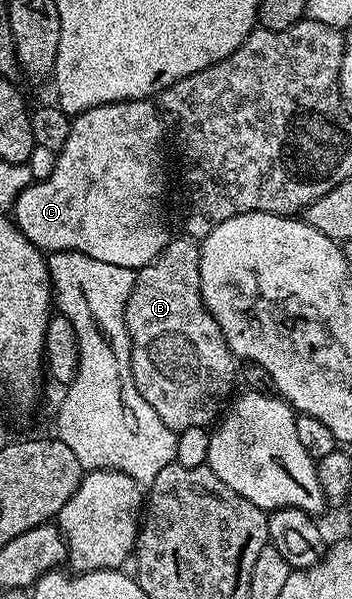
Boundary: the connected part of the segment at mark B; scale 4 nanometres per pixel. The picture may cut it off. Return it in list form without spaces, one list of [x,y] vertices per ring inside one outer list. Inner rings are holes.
[[[188,236],[180,237],[169,241],[165,253],[159,255],[150,266],[136,271],[137,283],[125,309],[129,360],[135,388],[139,388],[139,396],[143,396],[143,400],[147,400],[147,404],[159,412],[163,424],[175,432],[196,426],[208,427],[218,417],[217,409],[221,401],[232,392],[233,381],[236,383],[239,378],[238,363],[201,300],[200,245]]]

